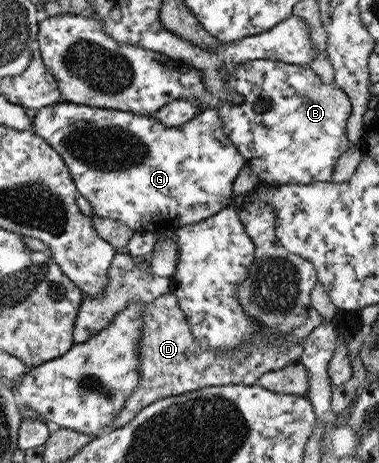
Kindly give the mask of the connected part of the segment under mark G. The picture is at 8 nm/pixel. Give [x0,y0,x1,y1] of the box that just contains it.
[32,102,246,232]

